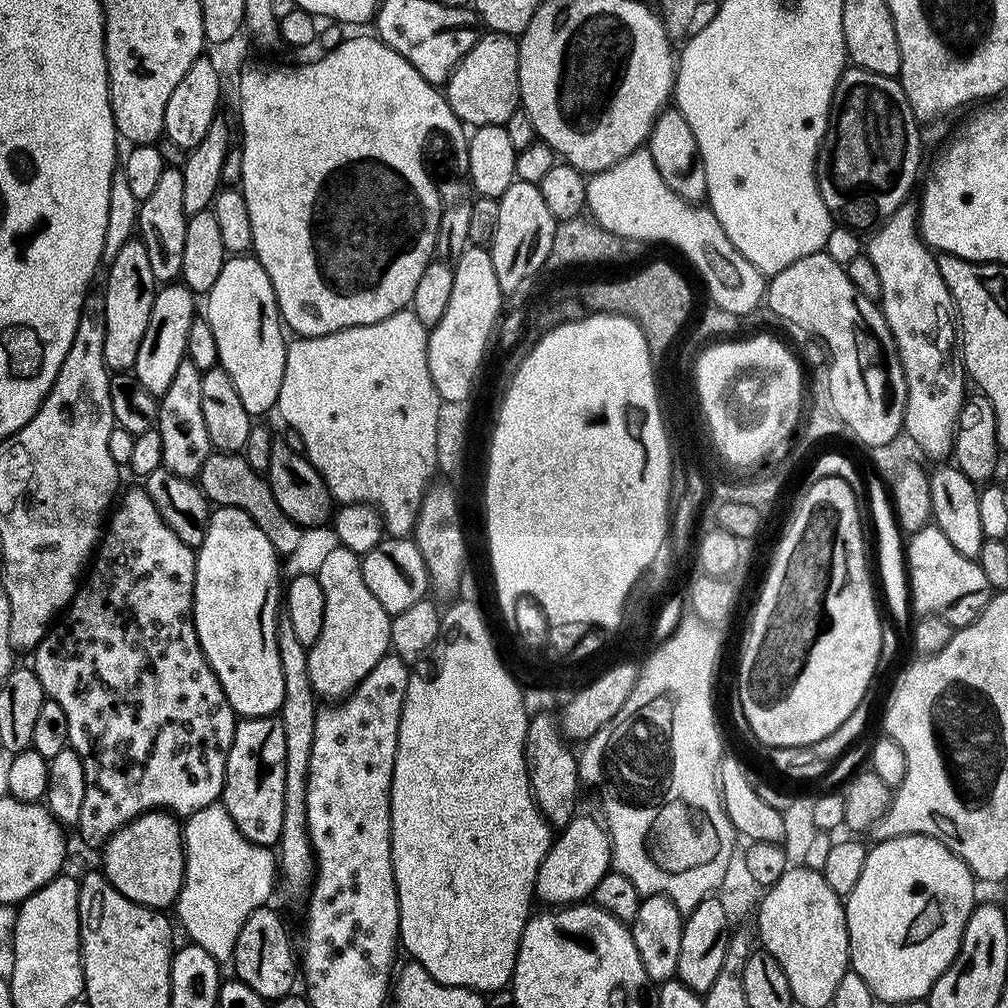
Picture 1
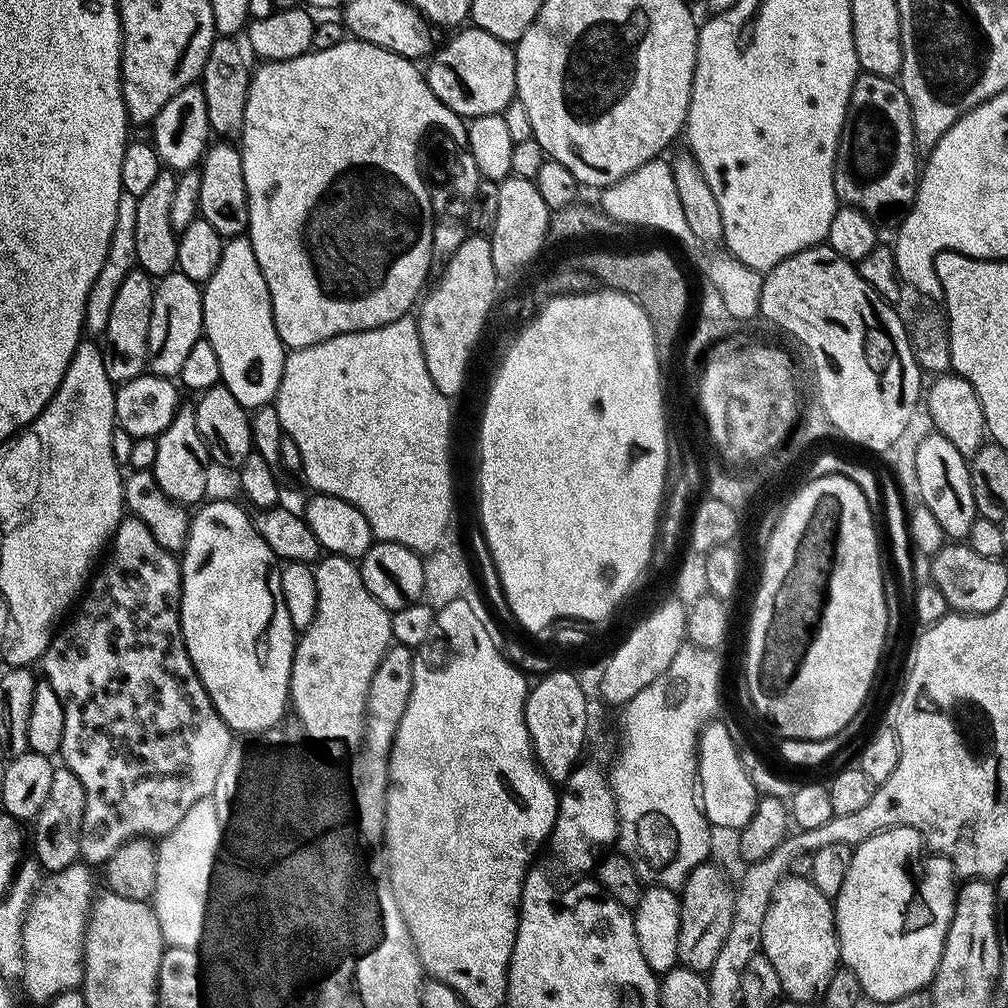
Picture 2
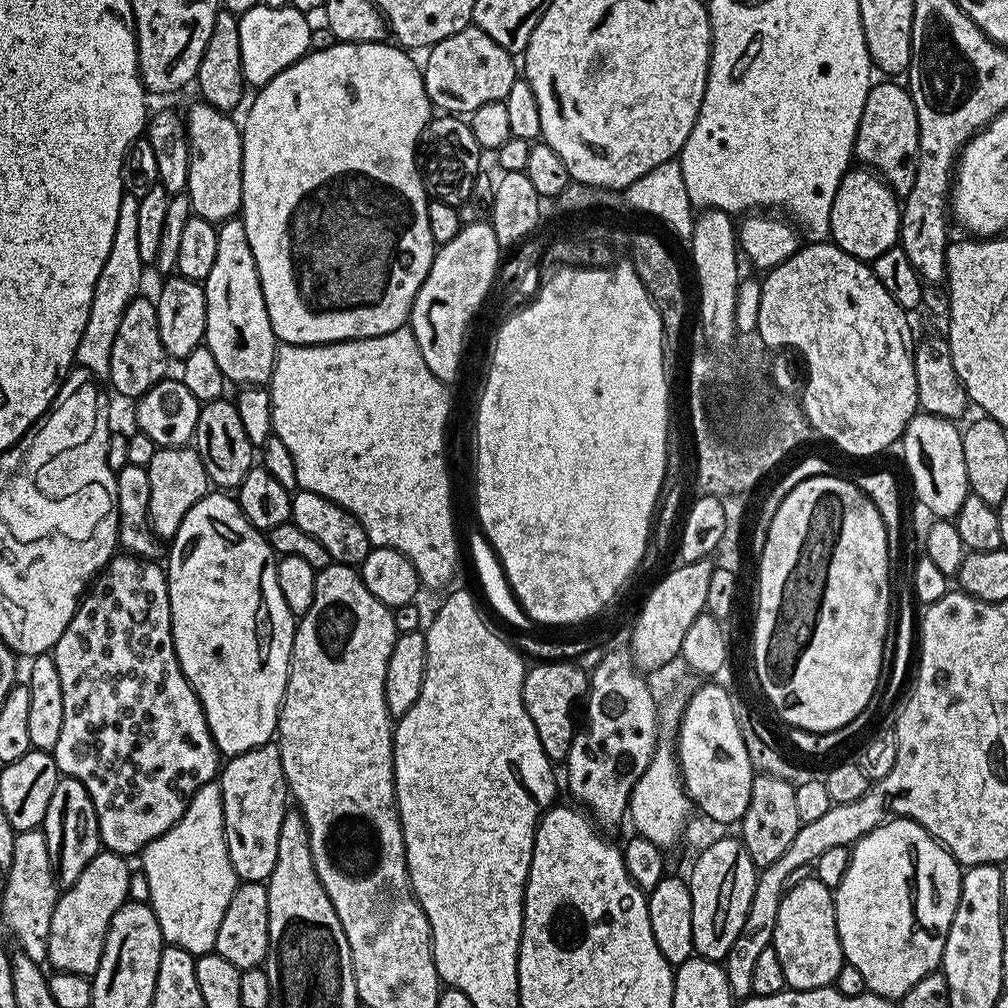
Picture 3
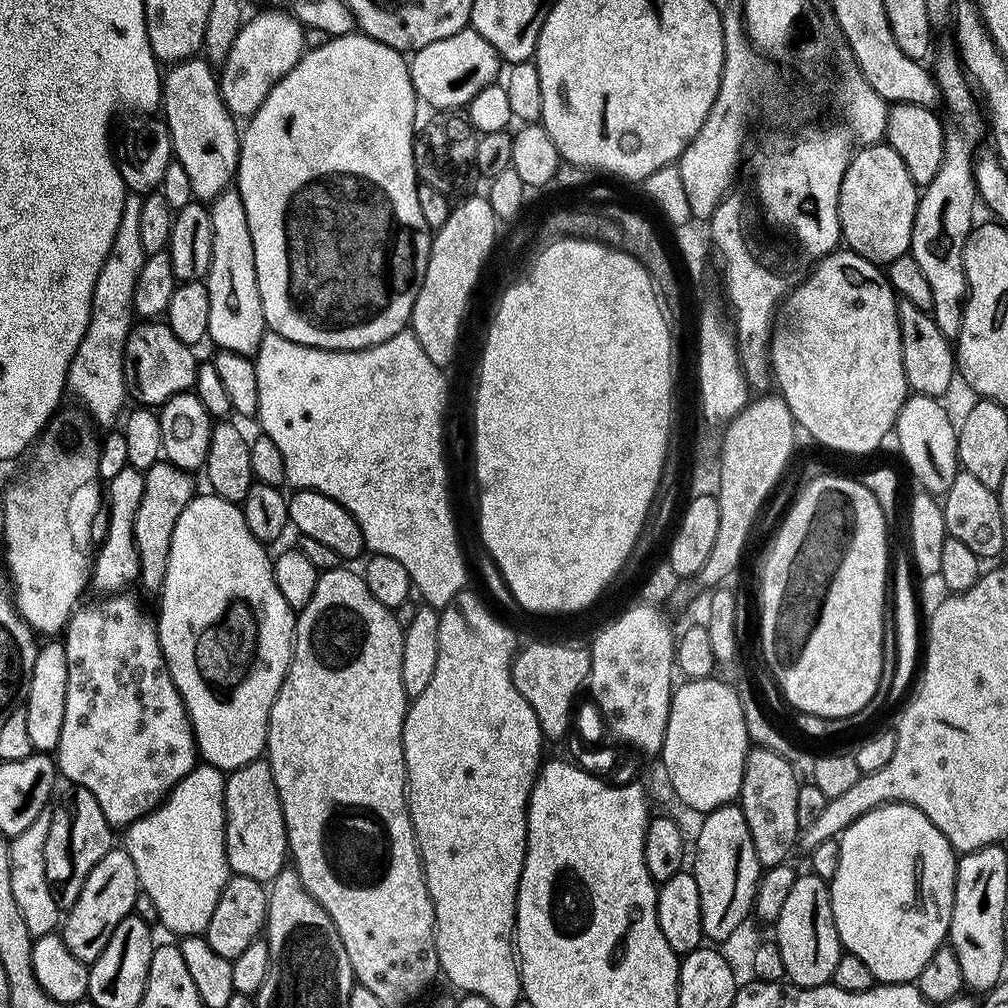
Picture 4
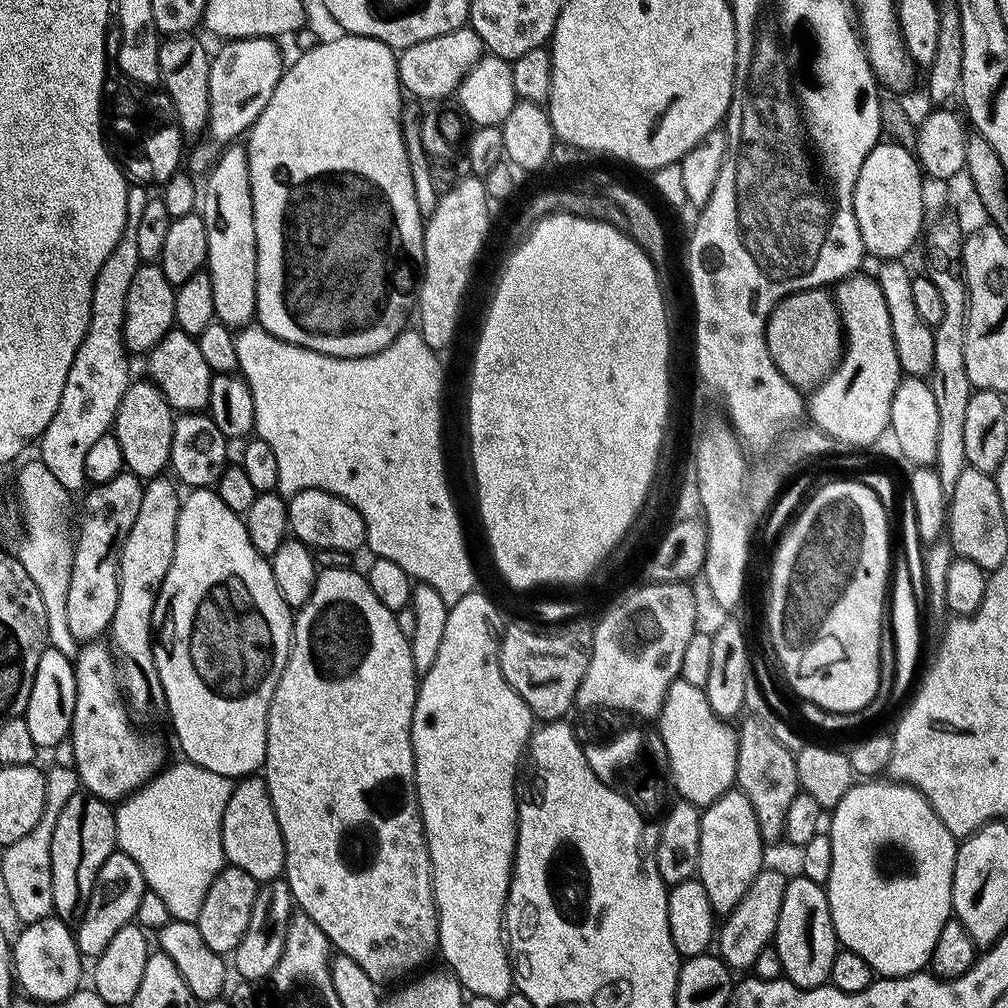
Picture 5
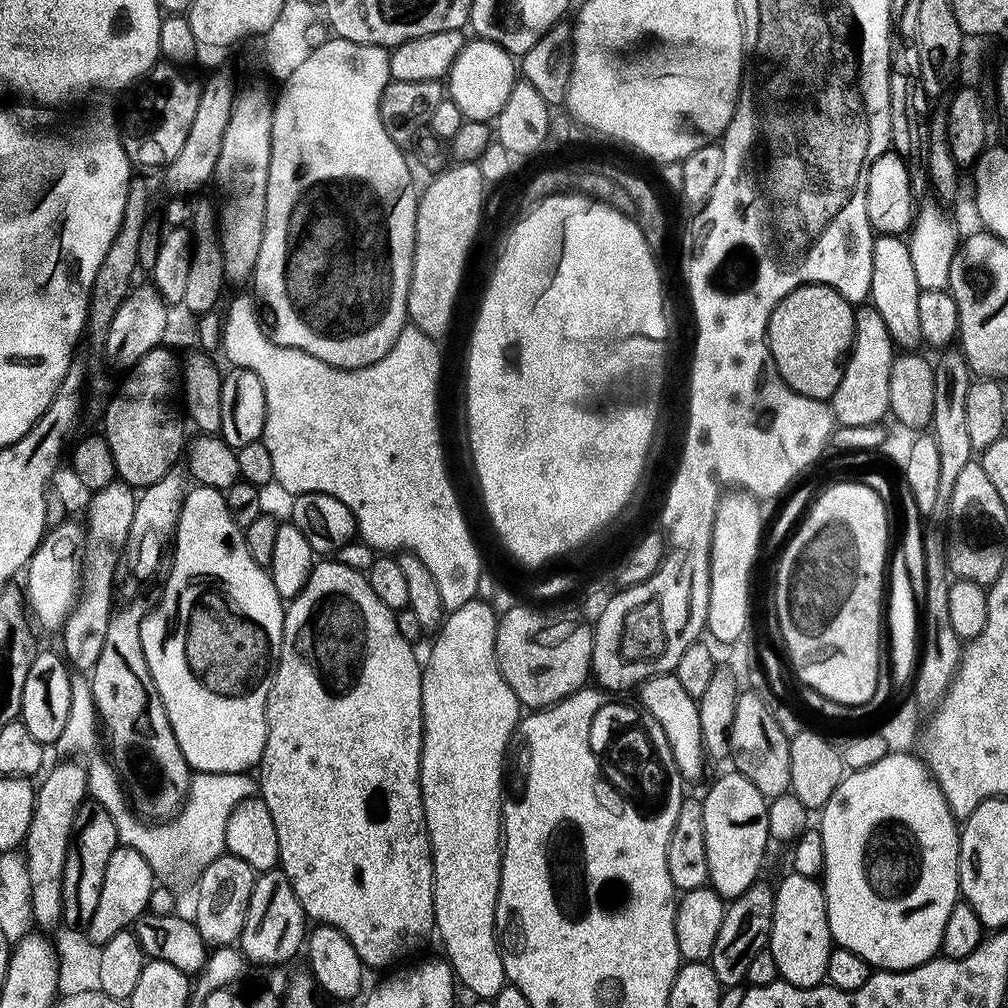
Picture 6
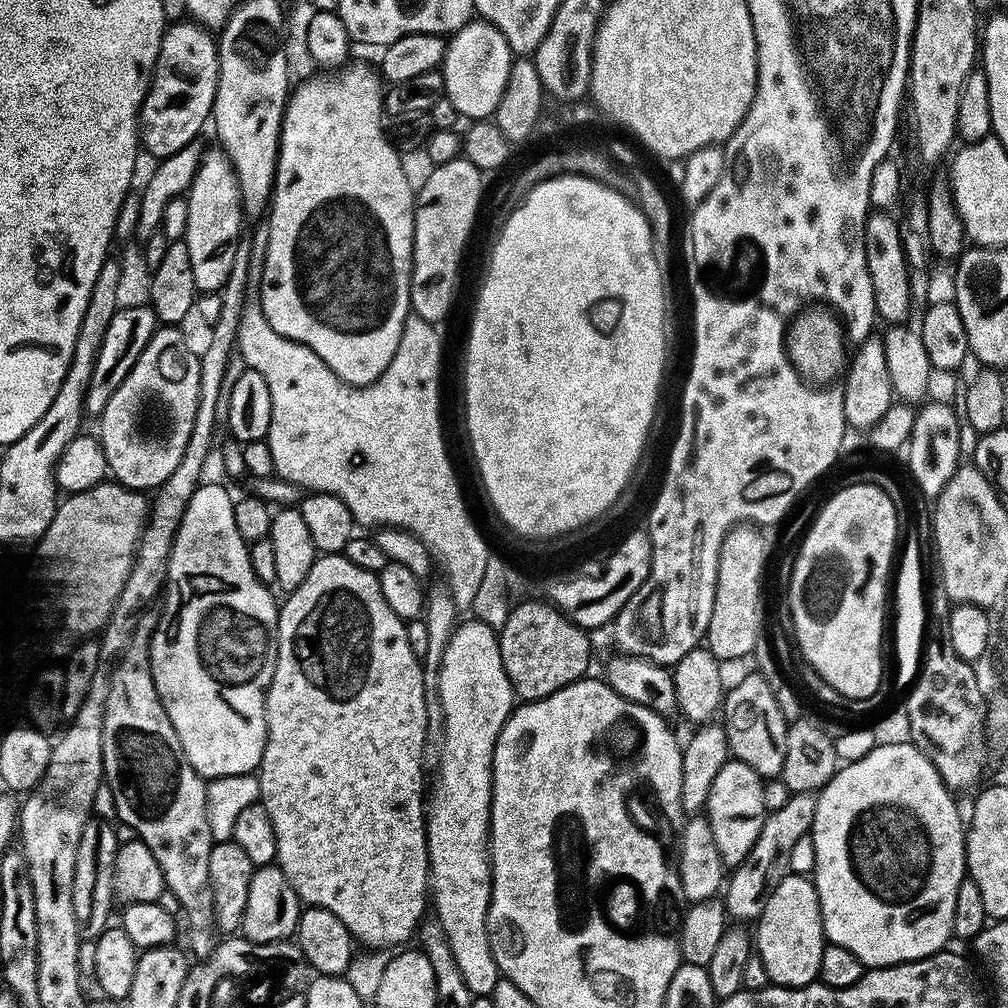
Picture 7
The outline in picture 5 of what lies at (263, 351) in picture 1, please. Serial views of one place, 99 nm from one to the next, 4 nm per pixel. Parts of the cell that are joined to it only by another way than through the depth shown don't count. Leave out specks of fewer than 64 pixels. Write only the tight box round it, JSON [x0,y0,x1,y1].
[198,146,256,330]

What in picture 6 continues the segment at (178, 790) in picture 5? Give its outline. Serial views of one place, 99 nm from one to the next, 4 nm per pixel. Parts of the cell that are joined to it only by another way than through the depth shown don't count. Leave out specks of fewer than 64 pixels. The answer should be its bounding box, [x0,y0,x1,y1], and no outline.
[86,746,258,882]

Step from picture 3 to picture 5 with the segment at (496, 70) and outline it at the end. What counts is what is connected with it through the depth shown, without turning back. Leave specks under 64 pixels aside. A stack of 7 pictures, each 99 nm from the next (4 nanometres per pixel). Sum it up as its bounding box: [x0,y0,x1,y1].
[396,26,486,102]

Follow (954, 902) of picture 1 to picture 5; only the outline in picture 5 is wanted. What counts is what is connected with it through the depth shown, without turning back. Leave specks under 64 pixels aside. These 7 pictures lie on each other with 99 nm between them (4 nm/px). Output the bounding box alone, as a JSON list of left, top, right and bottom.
[826,778,958,977]

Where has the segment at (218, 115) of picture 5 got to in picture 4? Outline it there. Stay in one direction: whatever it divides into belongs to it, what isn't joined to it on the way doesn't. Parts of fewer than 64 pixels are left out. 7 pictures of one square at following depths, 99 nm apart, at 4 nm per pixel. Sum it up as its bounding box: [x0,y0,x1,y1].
[218,10,304,117]

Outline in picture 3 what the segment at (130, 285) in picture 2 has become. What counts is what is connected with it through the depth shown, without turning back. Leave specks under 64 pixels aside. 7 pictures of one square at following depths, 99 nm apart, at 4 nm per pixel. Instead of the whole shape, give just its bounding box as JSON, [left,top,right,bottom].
[106,294,166,398]

